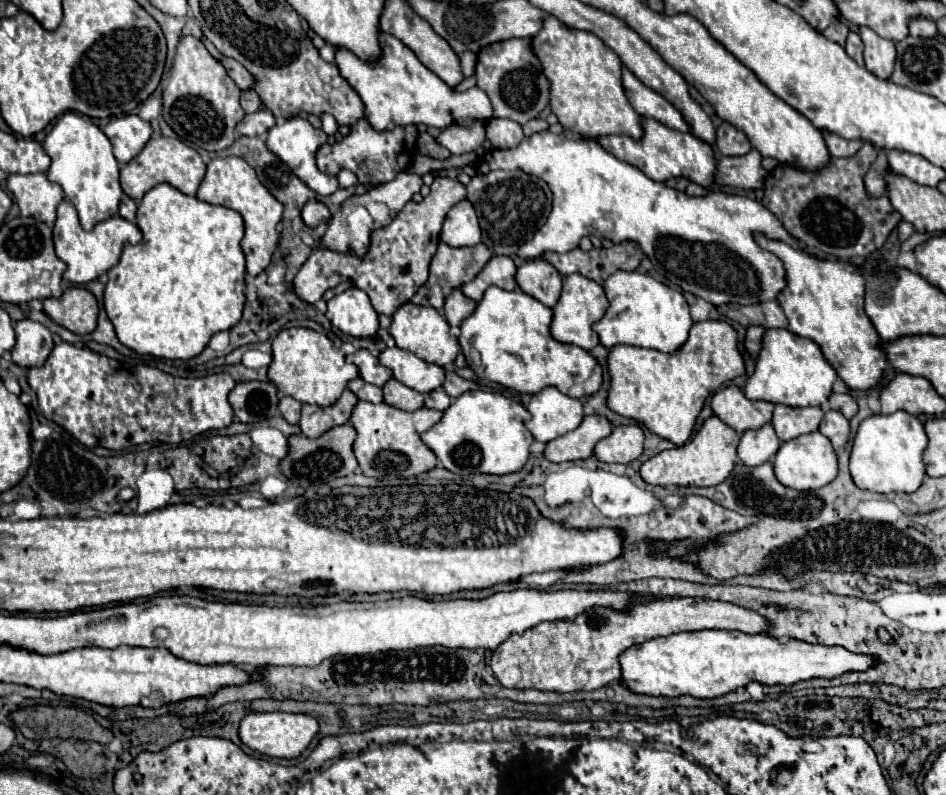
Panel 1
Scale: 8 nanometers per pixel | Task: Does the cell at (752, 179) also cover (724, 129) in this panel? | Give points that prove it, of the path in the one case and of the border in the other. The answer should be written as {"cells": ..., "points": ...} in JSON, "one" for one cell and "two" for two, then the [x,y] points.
{"cells":"two","points":[[717,152],[723,156],[735,157],[747,154],[747,152],[750,152],[752,150],[752,148]]}

